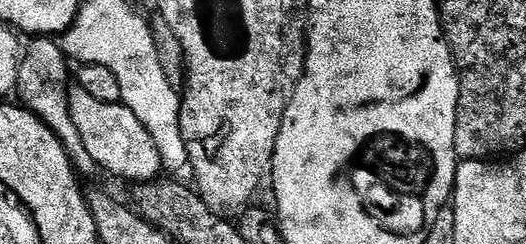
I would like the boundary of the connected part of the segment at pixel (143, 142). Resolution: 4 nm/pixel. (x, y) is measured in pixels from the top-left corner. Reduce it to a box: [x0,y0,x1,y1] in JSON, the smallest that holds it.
[69,85,163,184]

